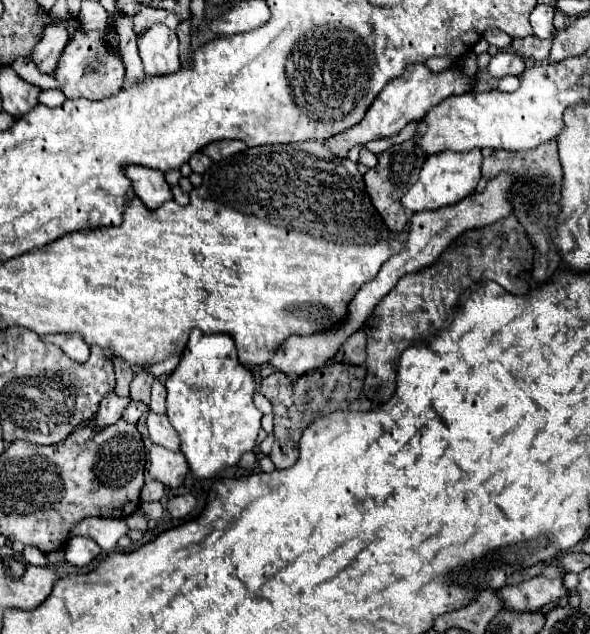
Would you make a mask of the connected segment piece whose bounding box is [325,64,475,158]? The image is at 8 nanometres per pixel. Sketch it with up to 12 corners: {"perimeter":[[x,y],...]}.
{"perimeter":[[409,64],[355,128],[327,138],[345,158],[353,146],[397,136],[475,80],[459,68],[433,74]]}

